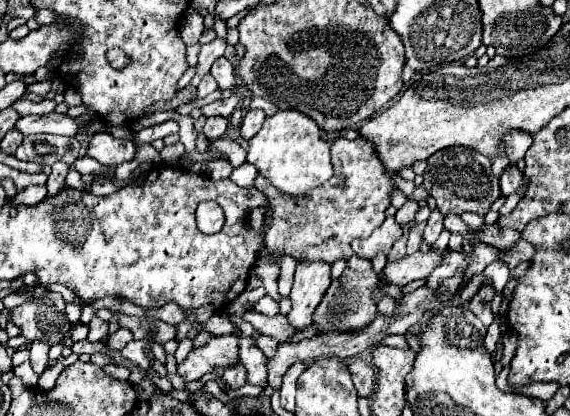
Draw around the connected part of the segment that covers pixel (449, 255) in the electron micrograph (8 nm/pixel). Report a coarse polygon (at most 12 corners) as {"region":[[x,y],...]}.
{"region":[[447,250],[431,272],[427,286],[437,290],[441,280],[467,268],[465,252]]}

